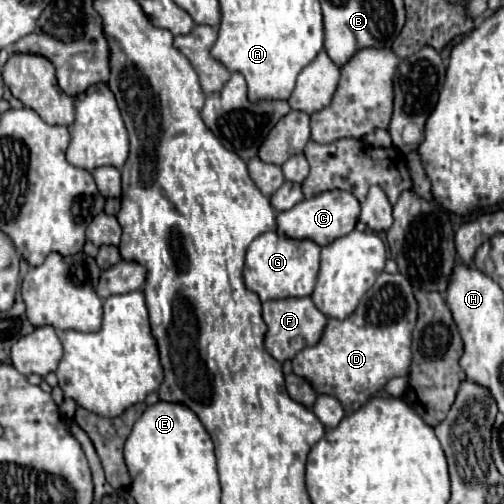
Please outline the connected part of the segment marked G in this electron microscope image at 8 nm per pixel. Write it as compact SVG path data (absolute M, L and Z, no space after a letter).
M268 231L256 237L246 251L244 283L250 291L258 293L260 301L306 297L312 293L316 285L318 267L320 267L320 245L318 243L310 239L280 237L276 231Z

